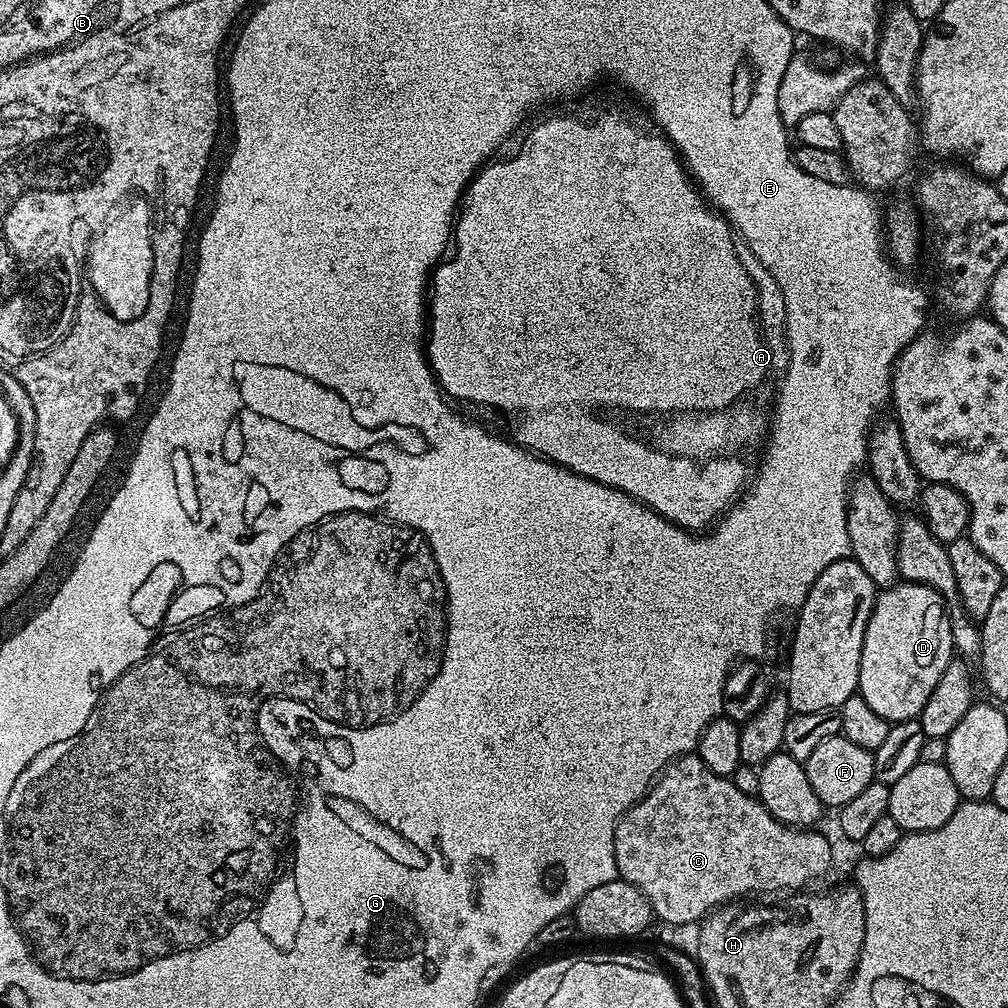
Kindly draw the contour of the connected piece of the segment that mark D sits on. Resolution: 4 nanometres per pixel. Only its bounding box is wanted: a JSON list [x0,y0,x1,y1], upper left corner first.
[858,582,954,724]

